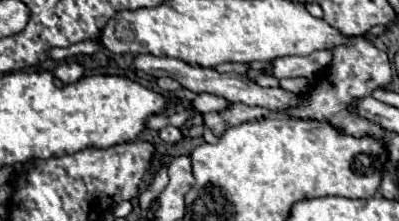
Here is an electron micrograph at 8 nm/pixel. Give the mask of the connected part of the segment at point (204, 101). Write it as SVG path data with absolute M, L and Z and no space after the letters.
M201 93L197 95L197 99L193 101L193 109L199 111L199 113L211 113L211 111L225 111L231 103L223 97L217 97L217 95L211 95L211 93Z

